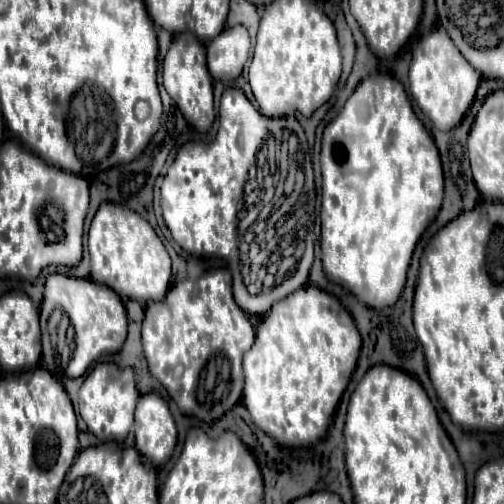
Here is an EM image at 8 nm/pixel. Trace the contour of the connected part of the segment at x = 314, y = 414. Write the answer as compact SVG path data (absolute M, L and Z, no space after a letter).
M308 284L278 300L258 326L254 346L244 354L246 384L242 404L248 408L256 426L282 446L308 446L320 440L326 434L336 404L356 368L360 344L362 338L352 316L336 296L322 288Z

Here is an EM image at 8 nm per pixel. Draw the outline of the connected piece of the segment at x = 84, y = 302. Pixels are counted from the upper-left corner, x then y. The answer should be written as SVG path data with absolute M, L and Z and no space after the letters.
M50 274L44 284L44 300L40 308L42 328L46 328L46 322L54 308L62 308L62 312L70 316L70 322L76 330L76 348L72 352L72 360L66 366L66 374L72 378L82 376L88 370L88 366L96 362L100 356L118 352L126 340L126 308L120 296L108 286L92 282L90 278L70 278L66 274Z

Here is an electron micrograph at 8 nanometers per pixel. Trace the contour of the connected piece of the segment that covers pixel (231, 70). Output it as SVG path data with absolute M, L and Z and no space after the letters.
M244 26L224 28L218 38L206 44L208 70L214 80L232 82L244 68L250 56L250 38Z

